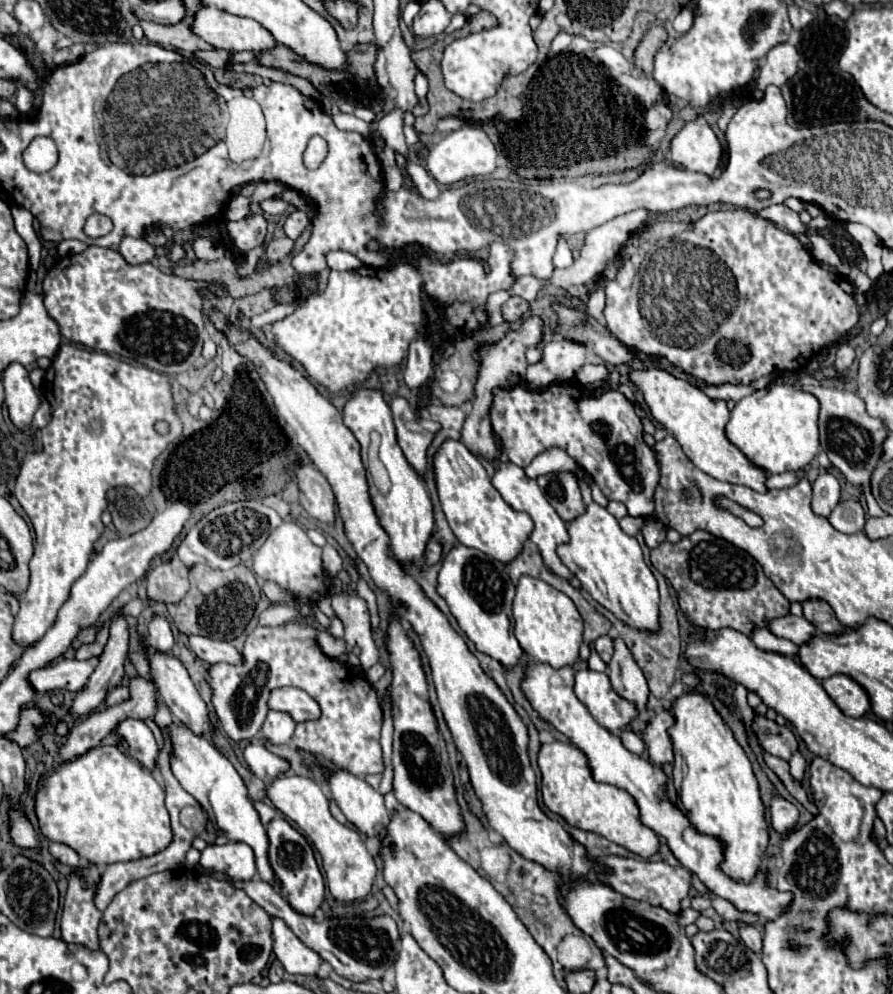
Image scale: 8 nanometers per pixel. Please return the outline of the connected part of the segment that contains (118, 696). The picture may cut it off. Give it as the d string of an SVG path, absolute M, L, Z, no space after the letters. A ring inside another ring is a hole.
M120 685L120 687L114 687L108 695L106 695L106 705L112 707L112 705L118 705L122 701L126 701L126 697L130 697L130 689Z

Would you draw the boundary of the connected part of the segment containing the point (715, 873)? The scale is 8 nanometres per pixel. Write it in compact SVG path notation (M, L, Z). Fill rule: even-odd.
M532 661L526 665L520 687L522 687L522 693L526 695L528 703L540 715L540 719L550 723L556 731L564 733L570 739L570 743L586 755L592 777L596 781L616 785L634 797L638 811L640 811L640 823L650 827L658 837L666 839L666 845L670 847L672 855L680 861L680 865L686 867L690 873L694 873L714 895L730 901L738 911L760 915L766 921L778 919L782 913L786 913L786 909L790 909L792 893L770 887L768 885L770 871L758 869L756 877L750 883L742 883L742 881L734 881L720 869L720 865L724 861L724 843L718 837L698 833L692 827L688 817L668 797L668 787L666 787L668 777L660 767L652 765L648 759L642 759L636 753L630 753L624 747L620 733L612 733L592 719L588 709L574 695L574 673L576 673L574 667L554 669L546 663L538 663L538 661Z

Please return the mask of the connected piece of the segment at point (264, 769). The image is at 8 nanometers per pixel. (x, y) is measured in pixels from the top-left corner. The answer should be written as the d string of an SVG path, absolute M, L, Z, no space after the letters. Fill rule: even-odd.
M252 741L244 747L244 761L248 763L248 769L262 779L266 785L272 783L278 775L286 773L288 763L280 759L278 755L270 753L264 745L264 741Z

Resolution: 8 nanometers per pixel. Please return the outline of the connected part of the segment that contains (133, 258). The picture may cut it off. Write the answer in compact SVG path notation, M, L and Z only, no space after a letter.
M124 237L120 243L120 253L122 257L130 263L130 265L138 265L138 263L146 263L152 261L156 255L156 249L152 243L148 243L146 239L134 239L134 237Z

